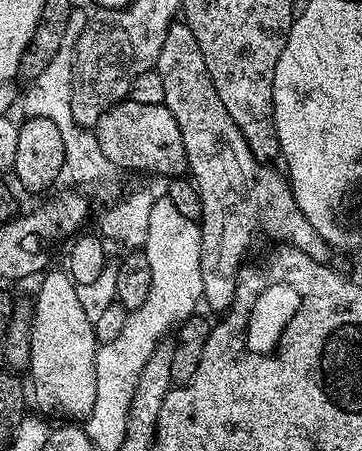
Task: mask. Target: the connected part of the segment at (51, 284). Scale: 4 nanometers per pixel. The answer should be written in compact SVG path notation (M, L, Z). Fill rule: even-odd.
M53 269L44 271L37 302L32 303L33 327L27 367L27 375L33 381L31 402L42 410L40 413L46 419L61 418L57 420L77 424L88 418L91 408L95 408L95 360L99 343L93 322L87 312L83 312L83 304L79 304L77 283L64 269Z

